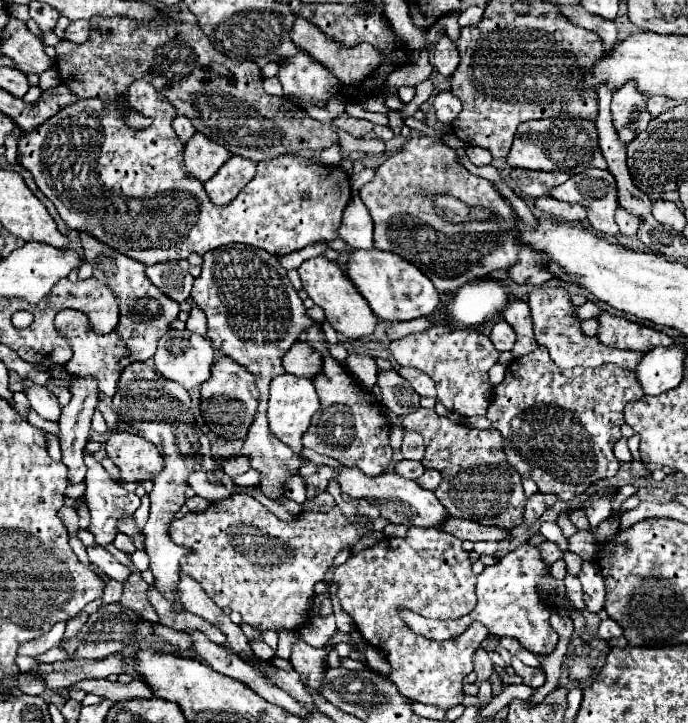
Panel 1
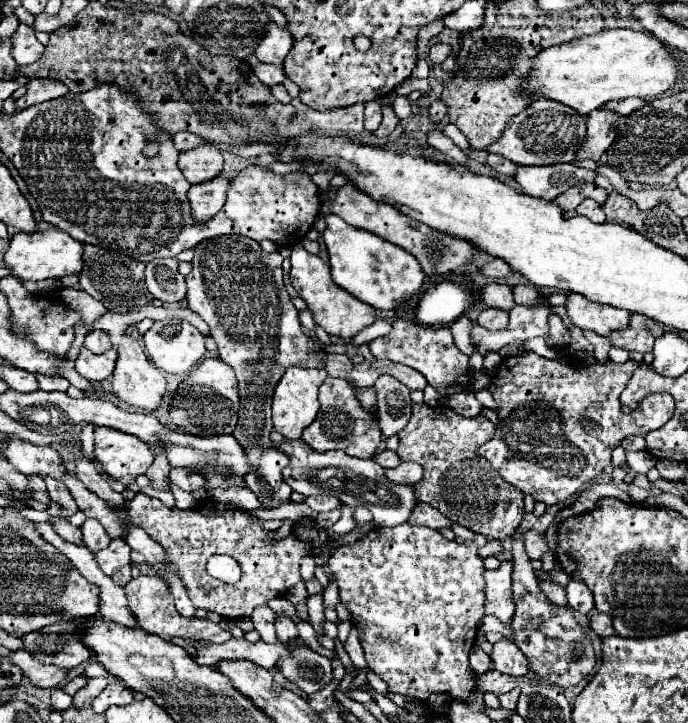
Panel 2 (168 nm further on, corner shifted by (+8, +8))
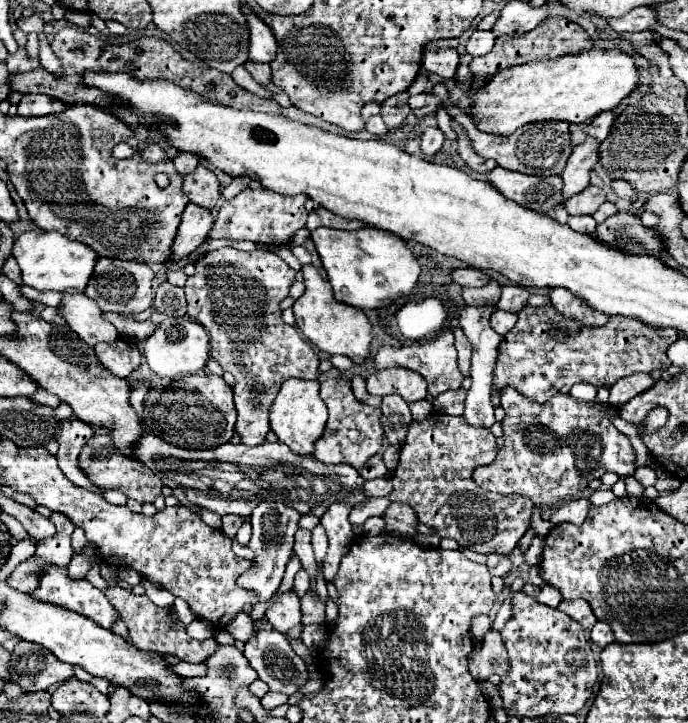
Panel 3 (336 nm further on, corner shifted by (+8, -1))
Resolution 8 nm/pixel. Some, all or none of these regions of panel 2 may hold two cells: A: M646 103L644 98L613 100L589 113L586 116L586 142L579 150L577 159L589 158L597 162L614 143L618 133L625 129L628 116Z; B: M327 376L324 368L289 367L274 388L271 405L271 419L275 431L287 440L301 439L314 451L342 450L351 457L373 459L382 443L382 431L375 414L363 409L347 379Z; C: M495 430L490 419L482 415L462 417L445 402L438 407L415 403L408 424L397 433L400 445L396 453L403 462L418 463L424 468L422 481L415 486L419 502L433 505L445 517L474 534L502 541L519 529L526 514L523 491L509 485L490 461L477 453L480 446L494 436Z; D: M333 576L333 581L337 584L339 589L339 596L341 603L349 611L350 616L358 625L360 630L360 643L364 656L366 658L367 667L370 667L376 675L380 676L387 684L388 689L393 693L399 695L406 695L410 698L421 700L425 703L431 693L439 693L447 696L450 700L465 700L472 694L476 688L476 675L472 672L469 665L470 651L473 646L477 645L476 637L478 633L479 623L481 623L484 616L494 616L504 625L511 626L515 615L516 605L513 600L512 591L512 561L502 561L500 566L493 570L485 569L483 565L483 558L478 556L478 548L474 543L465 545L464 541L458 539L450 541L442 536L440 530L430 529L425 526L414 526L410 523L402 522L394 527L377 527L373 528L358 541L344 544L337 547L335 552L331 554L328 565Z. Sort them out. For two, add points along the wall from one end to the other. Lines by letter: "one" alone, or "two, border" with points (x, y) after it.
A: two, border (604, 106), (616, 111), (627, 116)
B: two, border (326, 375), (318, 387), (319, 409), (311, 423), (300, 433), (300, 438)
C: one
D: two, border (485, 569), (482, 572), (482, 591), (484, 593), (482, 611), (485, 615)

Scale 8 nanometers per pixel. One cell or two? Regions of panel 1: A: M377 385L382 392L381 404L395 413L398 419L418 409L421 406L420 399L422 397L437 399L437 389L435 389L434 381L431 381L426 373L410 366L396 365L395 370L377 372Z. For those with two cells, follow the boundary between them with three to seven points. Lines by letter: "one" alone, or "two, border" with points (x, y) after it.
A: two, border (394, 370), (408, 383), (421, 397)

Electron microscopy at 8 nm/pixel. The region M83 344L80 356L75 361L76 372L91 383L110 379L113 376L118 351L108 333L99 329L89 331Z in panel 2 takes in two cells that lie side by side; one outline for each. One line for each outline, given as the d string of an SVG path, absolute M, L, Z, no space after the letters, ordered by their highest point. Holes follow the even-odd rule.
M99 329L89 331L88 335L86 335L86 338L84 339L83 344L83 348L88 349L88 351L91 351L95 354L104 353L113 346L108 333L105 333Z
M112 346L111 349L101 354L95 354L82 348L79 355L75 361L76 372L87 381L96 383L96 381L108 380L113 376L115 361L118 357L116 346Z

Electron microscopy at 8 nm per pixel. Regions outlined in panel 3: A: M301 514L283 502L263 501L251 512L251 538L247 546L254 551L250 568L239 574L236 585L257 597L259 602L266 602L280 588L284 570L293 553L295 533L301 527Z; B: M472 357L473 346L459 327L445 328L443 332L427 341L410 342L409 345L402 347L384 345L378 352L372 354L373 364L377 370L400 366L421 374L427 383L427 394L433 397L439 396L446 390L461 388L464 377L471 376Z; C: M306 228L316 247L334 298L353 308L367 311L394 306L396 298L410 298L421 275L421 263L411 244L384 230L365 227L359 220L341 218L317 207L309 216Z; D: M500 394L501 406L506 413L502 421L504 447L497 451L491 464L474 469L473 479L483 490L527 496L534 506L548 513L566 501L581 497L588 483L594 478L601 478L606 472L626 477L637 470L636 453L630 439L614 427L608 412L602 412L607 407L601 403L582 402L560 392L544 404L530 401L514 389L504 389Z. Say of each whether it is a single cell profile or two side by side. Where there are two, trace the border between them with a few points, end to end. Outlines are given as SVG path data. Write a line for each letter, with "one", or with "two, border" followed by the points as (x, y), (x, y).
A: one
B: two, border (451, 329), (454, 336), (457, 368), (464, 376)
C: two, border (364, 227), (346, 230), (320, 226), (310, 230)
D: one

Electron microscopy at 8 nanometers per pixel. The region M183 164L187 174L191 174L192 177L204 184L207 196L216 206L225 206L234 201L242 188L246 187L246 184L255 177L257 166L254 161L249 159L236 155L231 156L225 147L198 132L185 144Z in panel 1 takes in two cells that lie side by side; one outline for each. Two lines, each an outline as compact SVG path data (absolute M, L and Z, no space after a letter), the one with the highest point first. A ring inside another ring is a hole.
M195 133L185 144L183 154L183 164L187 174L206 183L214 177L222 165L226 164L231 154L225 147L211 141L203 133Z
M231 156L218 173L204 184L210 201L216 206L225 206L234 201L242 188L256 175L257 164L249 159Z

